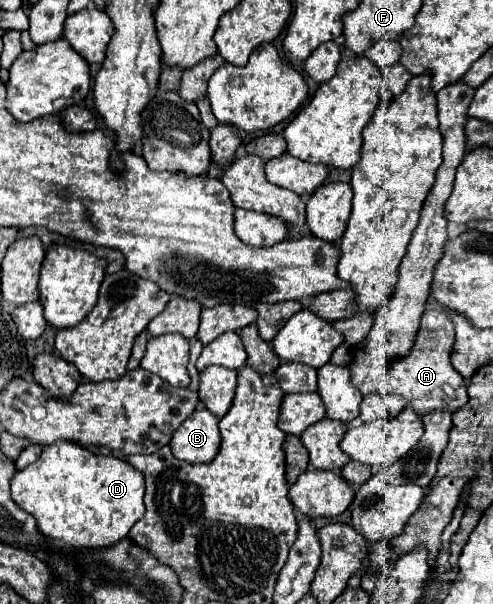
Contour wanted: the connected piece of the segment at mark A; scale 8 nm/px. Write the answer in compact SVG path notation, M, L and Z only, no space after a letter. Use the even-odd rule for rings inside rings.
M441 307L427 309L423 313L421 327L417 331L417 339L415 339L415 347L413 347L413 349L421 349L421 353L419 355L411 353L403 361L395 361L391 365L389 375L385 377L385 381L381 381L379 393L371 393L371 395L363 397L361 415L359 415L361 421L383 419L383 417L387 417L387 411L389 411L389 417L397 417L409 405L415 409L417 415L425 415L425 413L431 413L437 409L453 413L459 407L463 407L467 401L465 379L451 365L453 345L455 345L455 327L453 327L451 319L447 317L445 309L441 309ZM379 395L383 397L385 405Z

